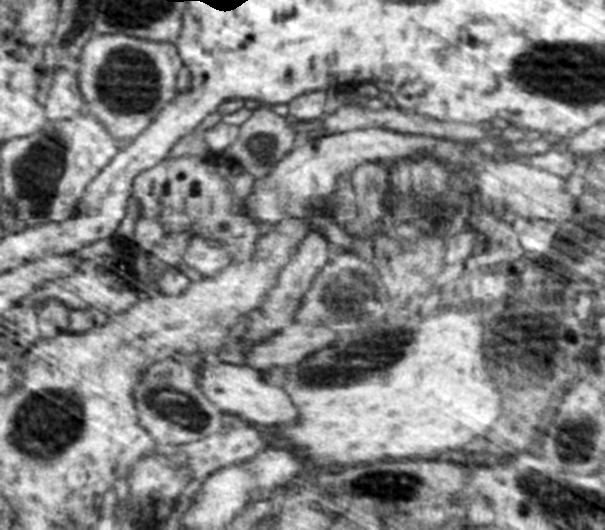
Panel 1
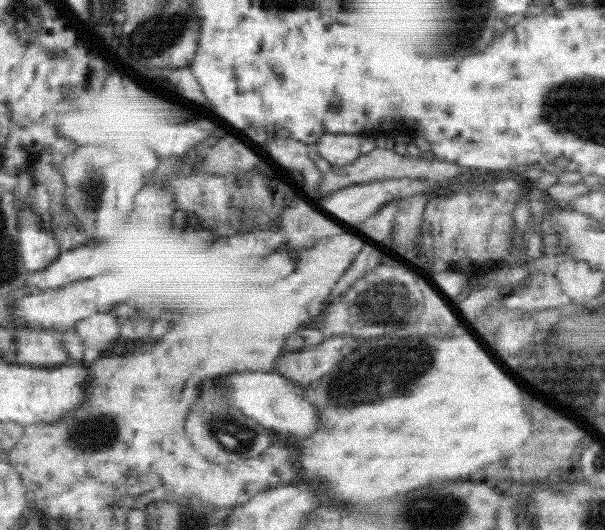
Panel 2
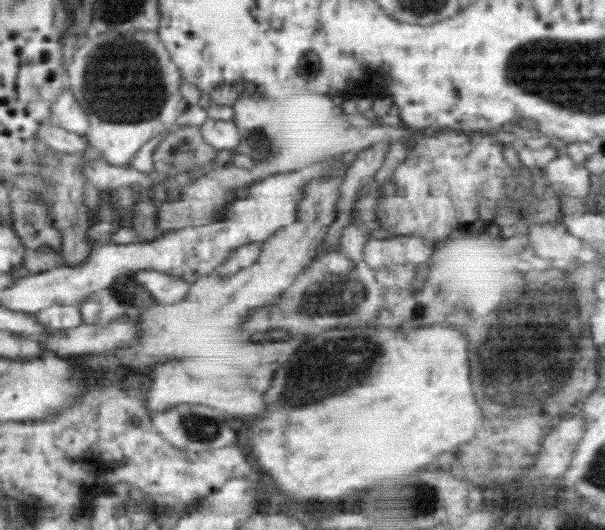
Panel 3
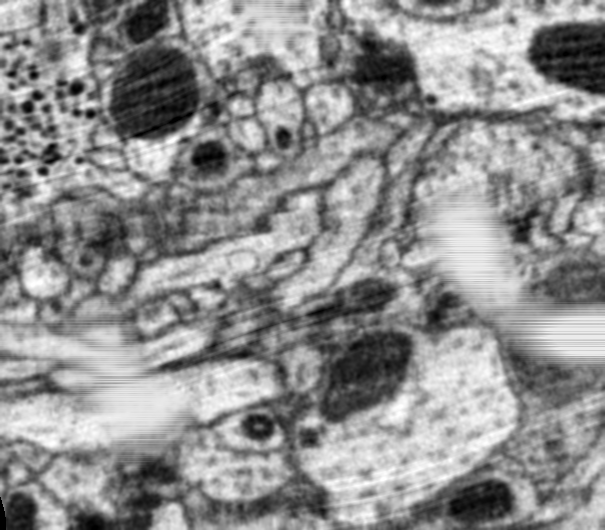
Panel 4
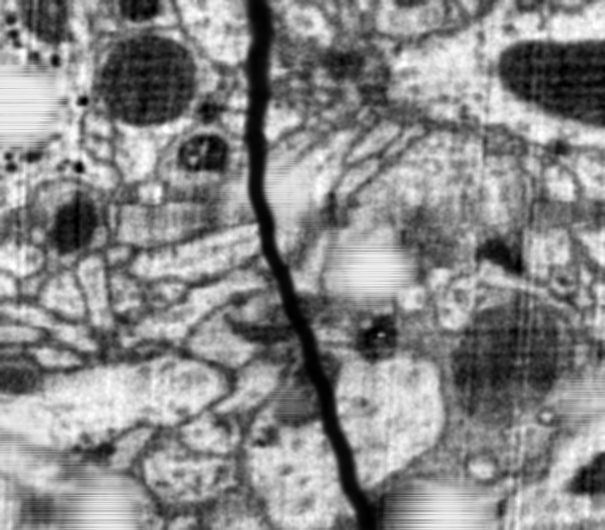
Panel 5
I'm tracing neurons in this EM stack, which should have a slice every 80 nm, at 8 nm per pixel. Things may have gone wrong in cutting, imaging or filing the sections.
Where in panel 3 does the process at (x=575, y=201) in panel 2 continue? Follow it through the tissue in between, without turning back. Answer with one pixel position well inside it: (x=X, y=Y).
(x=564, y=172)

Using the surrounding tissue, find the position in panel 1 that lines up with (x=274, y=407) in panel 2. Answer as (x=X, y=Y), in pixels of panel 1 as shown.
(x=229, y=393)

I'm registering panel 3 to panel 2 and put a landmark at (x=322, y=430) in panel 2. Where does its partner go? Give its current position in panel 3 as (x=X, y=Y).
(x=284, y=418)

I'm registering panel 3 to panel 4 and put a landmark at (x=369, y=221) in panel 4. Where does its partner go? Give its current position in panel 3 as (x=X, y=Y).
(x=336, y=215)

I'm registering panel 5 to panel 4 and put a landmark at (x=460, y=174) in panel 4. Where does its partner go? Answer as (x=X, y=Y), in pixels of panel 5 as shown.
(x=407, y=185)

